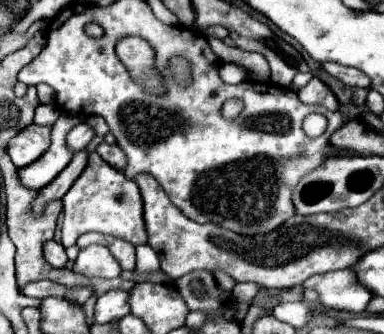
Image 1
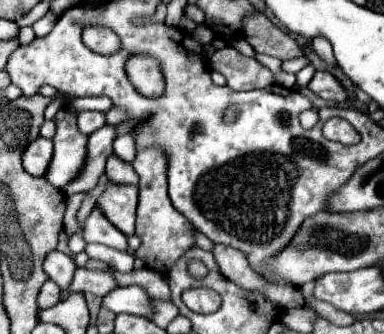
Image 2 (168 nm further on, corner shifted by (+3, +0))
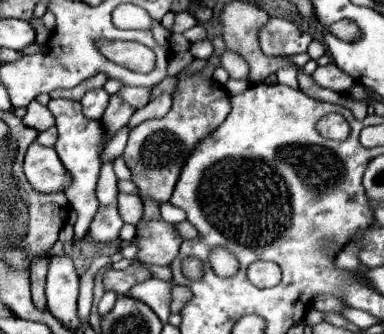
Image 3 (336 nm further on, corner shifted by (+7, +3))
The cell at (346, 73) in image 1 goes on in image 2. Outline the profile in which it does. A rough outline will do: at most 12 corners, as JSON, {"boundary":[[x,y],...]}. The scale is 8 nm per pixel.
{"boundary":[[324,36],[312,40],[322,60],[334,64],[332,46]]}

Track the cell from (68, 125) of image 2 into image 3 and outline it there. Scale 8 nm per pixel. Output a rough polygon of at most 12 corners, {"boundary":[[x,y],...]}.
{"boundary":[[50,99],[56,153],[70,173],[64,189],[84,239],[94,195],[104,131],[78,101]]}

